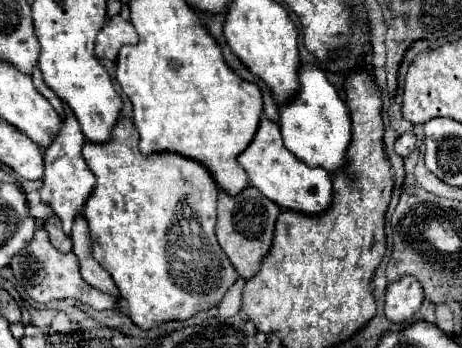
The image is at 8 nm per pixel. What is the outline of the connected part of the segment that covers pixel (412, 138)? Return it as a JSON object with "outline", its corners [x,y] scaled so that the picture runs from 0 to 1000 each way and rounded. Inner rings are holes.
{"outline":[[[879,379],[879,385],[870,385],[870,391],[857,402],[857,443],[870,448],[870,454],[879,454],[900,420],[905,420],[900,385],[896,385],[896,379]]]}

